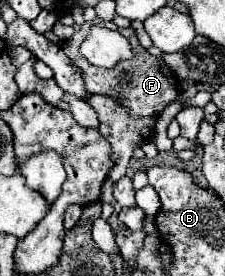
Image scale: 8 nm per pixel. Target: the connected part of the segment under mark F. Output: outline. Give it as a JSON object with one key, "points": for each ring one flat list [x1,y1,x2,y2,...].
{"points":[[85,22,67,42,63,42,63,52,67,54,67,58,77,64,83,72,83,80,85,80,85,90,87,94,103,94,113,98,117,104,125,106,129,110,131,116,157,116,161,114,171,102,177,100,179,96,179,82,175,78,175,74,169,70,169,66,165,66,165,62,161,62,161,58,151,56,137,40,137,34,133,28,119,28,119,32,123,36,129,38,129,44,133,48,133,58,125,60,123,64,117,64,113,68,95,68,93,64,87,62,87,58,81,56,79,46,85,40,85,36,89,34,93,22]]}

